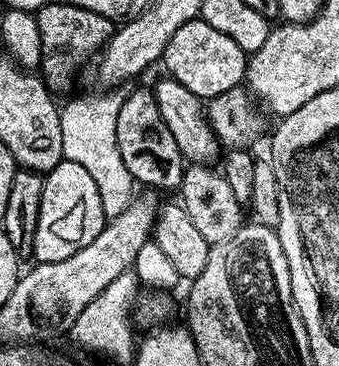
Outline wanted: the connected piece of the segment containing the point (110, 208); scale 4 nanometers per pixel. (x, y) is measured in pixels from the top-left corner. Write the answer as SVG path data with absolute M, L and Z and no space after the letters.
M107 88L104 94L95 94L92 98L75 98L72 102L62 103L59 106L61 120L61 148L66 161L81 164L89 176L93 176L93 184L97 184L97 193L101 196L101 208L104 219L116 218L131 202L137 190L135 177L125 168L125 160L121 160L121 152L117 148L117 112L121 112L121 104L127 99L128 91L123 88Z

